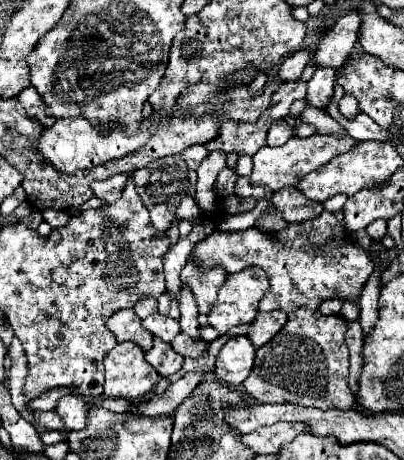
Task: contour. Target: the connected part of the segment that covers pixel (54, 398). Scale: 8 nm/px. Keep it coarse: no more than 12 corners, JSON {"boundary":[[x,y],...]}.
{"boundary":[[51,389],[27,403],[29,411],[53,411],[71,389]]}

